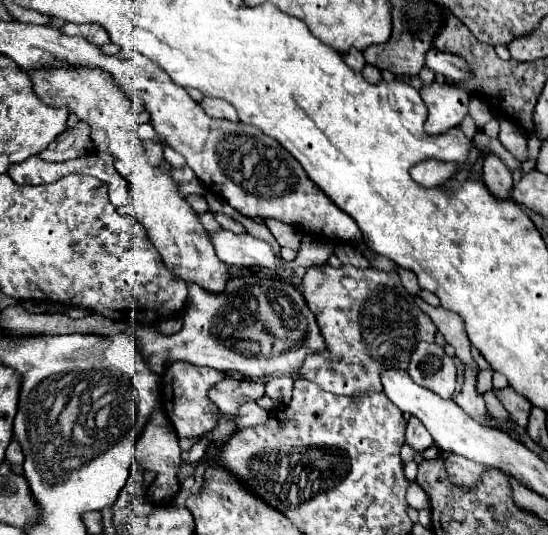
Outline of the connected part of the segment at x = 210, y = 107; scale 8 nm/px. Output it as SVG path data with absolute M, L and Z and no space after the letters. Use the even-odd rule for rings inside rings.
M204 97L202 99L202 109L210 115L210 117L218 117L218 119L228 119L228 121L234 121L234 123L238 123L240 119L238 119L238 113L236 113L236 109L228 103L228 101L224 101L224 99L212 99L212 97Z

